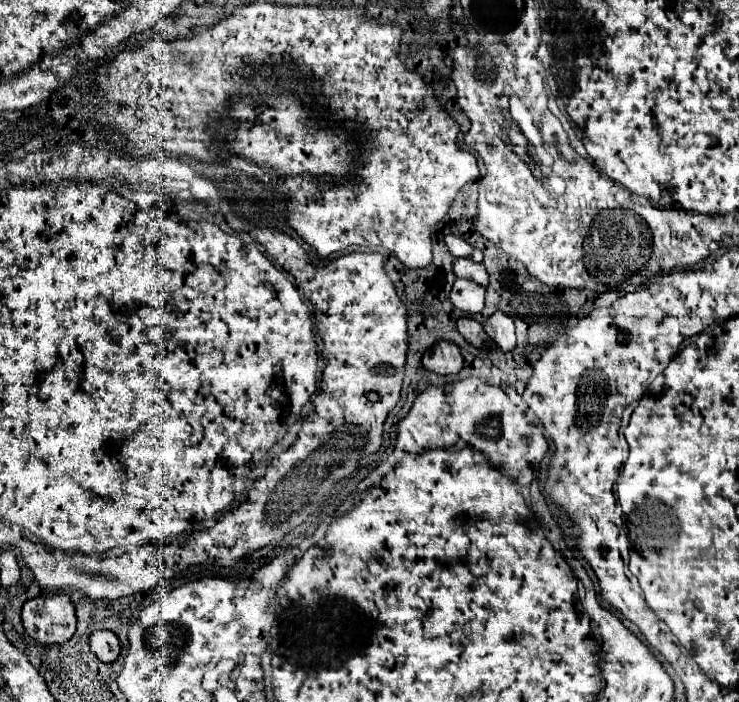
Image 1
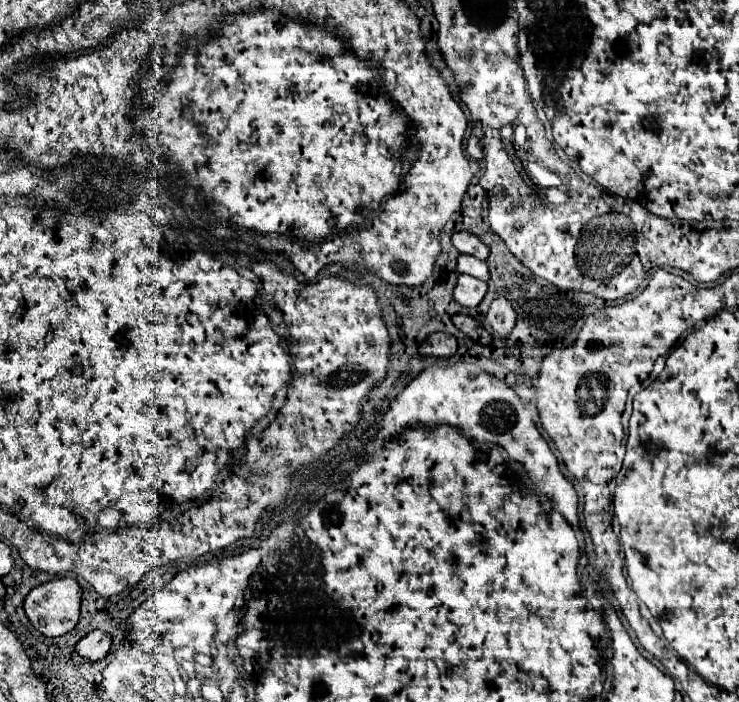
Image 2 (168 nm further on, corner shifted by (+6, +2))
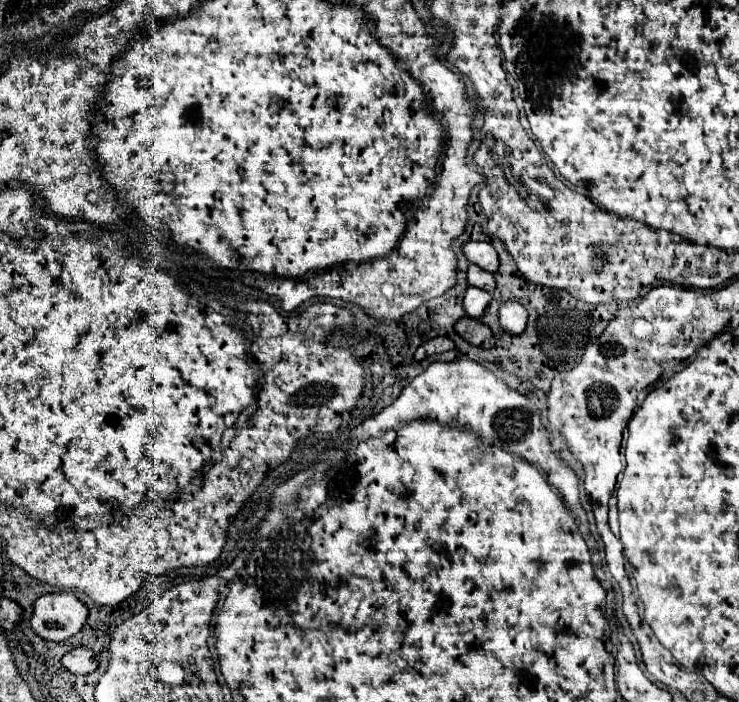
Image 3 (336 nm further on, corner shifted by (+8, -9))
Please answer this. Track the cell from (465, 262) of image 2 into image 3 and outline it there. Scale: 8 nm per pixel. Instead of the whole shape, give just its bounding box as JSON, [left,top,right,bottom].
[467,265,495,293]

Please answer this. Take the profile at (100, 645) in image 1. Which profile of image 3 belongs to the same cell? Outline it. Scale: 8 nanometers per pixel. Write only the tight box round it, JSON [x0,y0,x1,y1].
[61,647,97,675]

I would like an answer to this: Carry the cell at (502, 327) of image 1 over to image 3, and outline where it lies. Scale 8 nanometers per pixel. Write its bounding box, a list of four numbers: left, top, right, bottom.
[499,301,529,335]

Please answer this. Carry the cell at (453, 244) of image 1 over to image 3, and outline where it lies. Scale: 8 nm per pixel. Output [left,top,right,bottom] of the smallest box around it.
[463,241,499,273]

